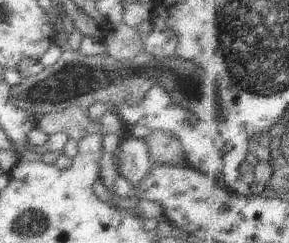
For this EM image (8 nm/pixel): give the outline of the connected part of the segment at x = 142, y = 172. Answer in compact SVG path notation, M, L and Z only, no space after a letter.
M129 135L119 143L118 148L118 173L137 187L153 165L147 142L144 138Z

